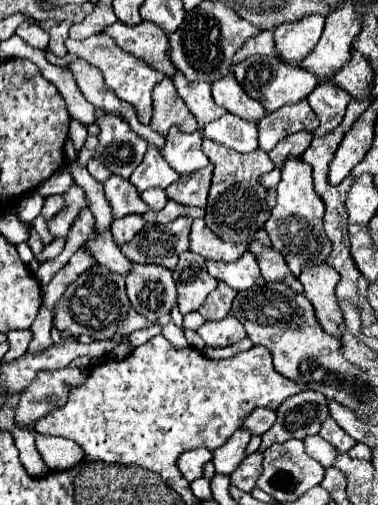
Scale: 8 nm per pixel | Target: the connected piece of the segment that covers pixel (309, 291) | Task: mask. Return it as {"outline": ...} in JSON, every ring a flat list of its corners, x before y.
{"outline":[[326,264,316,266,316,268,306,266,298,280,302,282,304,296,312,302,312,306,316,310,316,318,318,318,320,326,324,328,324,332,340,338,342,334,340,334,338,326,344,322,344,316,342,316,342,310,334,296,334,288,340,282,338,272]]}

